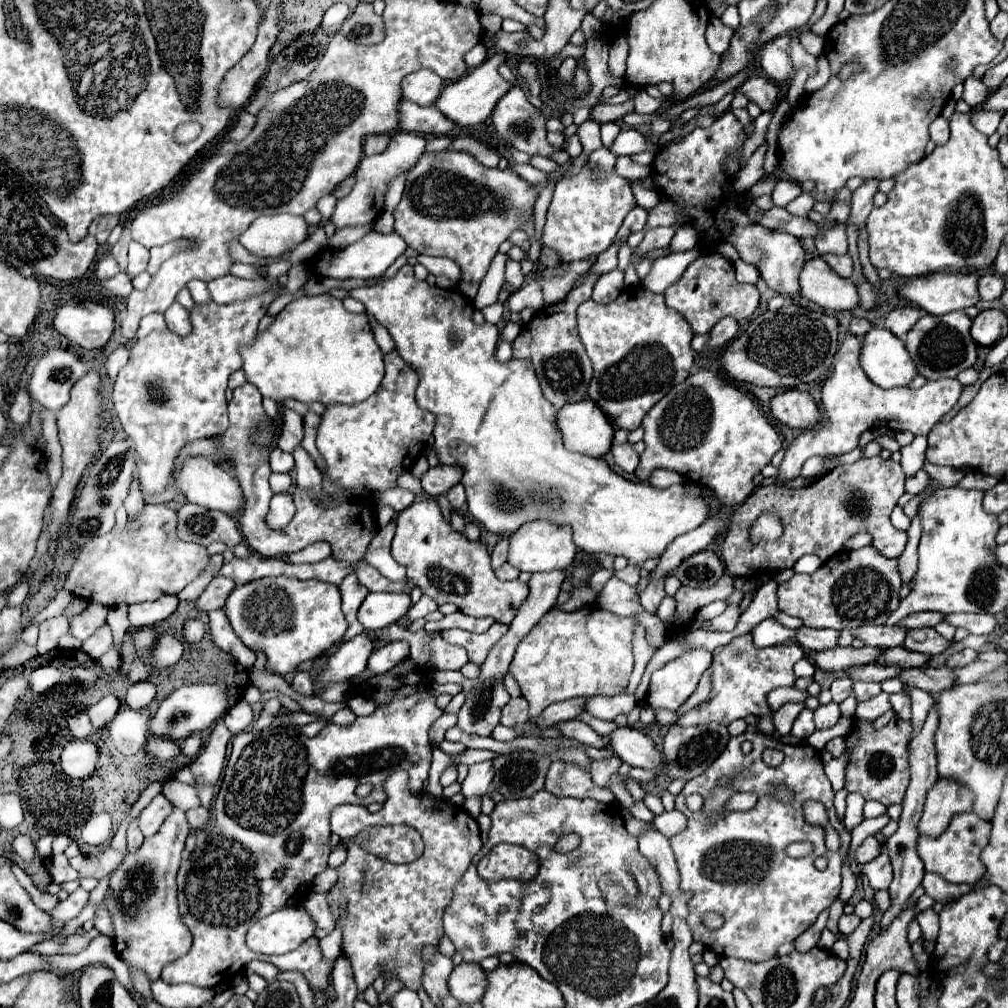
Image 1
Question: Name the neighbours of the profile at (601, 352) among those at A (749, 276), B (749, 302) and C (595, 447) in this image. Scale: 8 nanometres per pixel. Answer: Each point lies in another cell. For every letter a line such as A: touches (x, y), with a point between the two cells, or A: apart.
A: apart
B: touches (680, 314)
C: touches (602, 410)

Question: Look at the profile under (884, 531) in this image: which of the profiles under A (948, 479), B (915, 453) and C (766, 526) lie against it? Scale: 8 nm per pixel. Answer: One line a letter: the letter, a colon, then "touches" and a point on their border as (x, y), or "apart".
A: apart
B: touches (902, 469)
C: touches (756, 519)

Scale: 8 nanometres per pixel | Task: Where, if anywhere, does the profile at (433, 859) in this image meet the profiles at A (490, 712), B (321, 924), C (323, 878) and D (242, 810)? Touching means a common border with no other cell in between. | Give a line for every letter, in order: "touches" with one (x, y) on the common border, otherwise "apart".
A: apart
B: touches (330, 909)
C: touches (336, 880)
D: touches (407, 783)

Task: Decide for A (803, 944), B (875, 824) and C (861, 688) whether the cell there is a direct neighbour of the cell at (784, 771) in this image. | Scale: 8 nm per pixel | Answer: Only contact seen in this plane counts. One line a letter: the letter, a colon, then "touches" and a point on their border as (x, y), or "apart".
A: touches (810, 925)
B: touches (849, 843)
C: apart

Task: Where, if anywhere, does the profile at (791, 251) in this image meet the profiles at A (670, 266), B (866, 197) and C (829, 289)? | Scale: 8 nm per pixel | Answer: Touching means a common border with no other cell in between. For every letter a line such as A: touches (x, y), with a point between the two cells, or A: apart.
A: apart
B: apart
C: touches (799, 279)

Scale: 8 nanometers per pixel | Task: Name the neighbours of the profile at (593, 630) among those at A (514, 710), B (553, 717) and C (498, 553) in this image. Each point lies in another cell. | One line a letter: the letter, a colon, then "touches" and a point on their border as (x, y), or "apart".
A: touches (527, 703)
B: touches (559, 701)
C: apart

